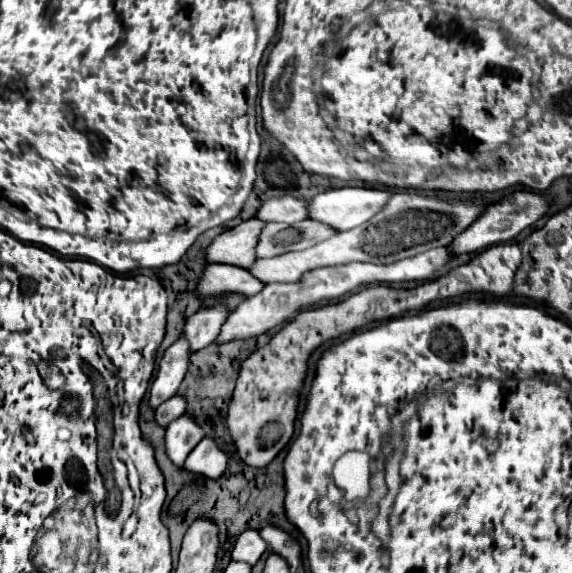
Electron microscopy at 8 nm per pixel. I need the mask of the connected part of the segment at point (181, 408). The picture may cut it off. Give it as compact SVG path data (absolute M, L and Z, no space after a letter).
M170 397L168 401L164 401L156 411L154 411L154 417L156 417L156 423L160 427L166 427L168 423L172 423L174 419L178 419L180 415L184 415L186 411L186 399L184 397Z

